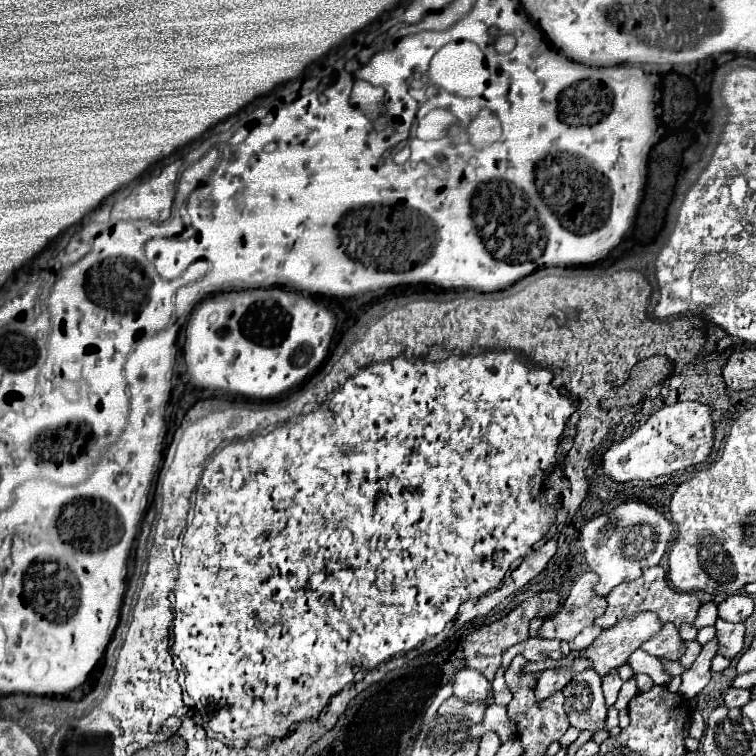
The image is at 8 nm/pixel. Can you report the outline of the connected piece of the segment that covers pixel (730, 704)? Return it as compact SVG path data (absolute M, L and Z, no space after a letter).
M729 688L725 692L725 706L727 708L741 708L745 702L749 702L751 690L739 690L739 688Z

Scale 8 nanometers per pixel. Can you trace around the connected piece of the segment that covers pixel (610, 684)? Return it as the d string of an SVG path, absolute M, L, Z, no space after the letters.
M617 668L611 670L607 676L603 676L603 694L605 694L605 700L607 700L607 706L613 706L615 700L617 700L617 694L621 690L621 678L619 678L619 672Z

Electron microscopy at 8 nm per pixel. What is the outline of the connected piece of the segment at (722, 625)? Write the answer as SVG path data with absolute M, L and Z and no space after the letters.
M717 618L715 628L719 640L719 654L725 658L735 658L743 648L745 626L739 622L727 622L723 618Z

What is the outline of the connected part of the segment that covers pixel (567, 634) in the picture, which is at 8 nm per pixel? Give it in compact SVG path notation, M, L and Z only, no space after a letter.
M585 572L577 578L565 604L549 618L543 620L539 628L539 638L559 638L573 640L583 628L593 626L595 618L605 612L605 598L593 592L597 574Z

